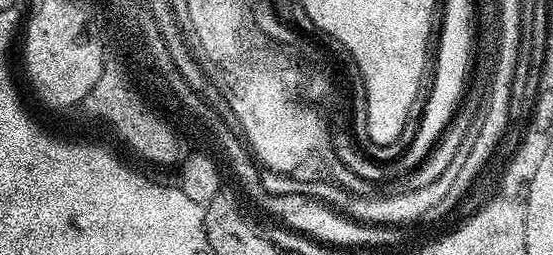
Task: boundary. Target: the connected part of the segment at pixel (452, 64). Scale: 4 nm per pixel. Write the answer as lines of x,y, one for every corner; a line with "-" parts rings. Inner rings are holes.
465,30
465,35
461,35
461,39
451,39
451,61
443,65
443,49
437,51
436,55
440,62
440,75
433,82
433,92
425,106
425,112
421,118
421,128
415,137
415,141
411,141
411,145
397,159
390,158
385,163
372,163
371,160
365,159
365,155
356,147
354,140
347,137
344,139
339,133
332,136
332,154
337,154
337,159
350,171
353,175
358,175
361,179
366,179
369,183
385,183
388,179
397,179
408,176
411,169
415,169
415,165
419,165
427,157
427,153
437,144
441,134
445,131
446,125
453,120
453,114
457,112
457,104
461,102
462,95
465,94
467,86
467,76
470,74
469,66
471,60
466,56
466,50
469,49
469,31

